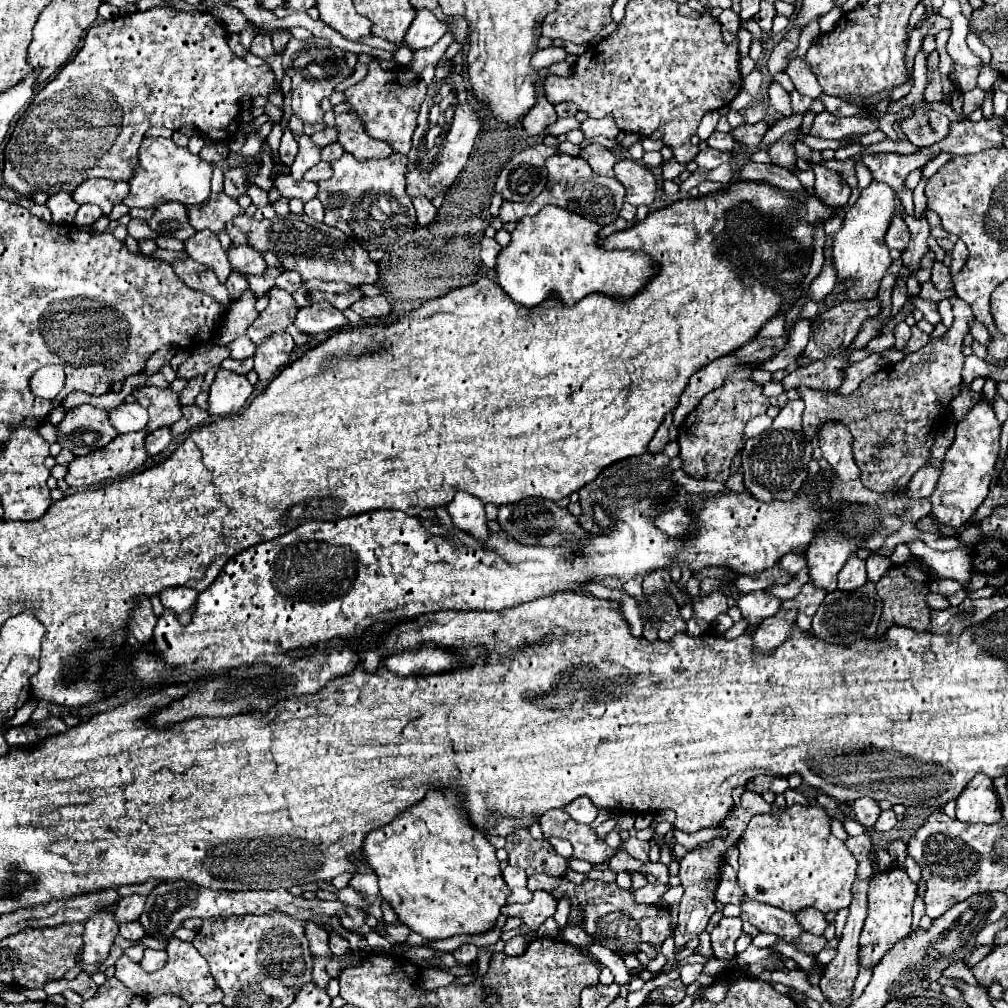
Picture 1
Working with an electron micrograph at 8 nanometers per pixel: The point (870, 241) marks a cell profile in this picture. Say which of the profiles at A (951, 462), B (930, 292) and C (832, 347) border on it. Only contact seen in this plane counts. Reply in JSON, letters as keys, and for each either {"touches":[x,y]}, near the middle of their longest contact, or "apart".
{"A":"apart","B":"apart","C":{"touches":[857,301]}}

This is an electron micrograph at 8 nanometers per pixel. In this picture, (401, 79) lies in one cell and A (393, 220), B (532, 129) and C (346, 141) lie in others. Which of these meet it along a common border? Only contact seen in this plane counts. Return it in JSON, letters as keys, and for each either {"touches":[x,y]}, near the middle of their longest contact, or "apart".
{"A":{"touches":[400,153]},"B":"apart","C":{"touches":[371,135]}}

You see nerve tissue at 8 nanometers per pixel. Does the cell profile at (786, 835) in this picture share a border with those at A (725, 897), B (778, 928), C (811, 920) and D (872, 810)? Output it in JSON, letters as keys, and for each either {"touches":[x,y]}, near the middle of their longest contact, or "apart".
{"A":{"touches":[740,886]},"B":{"touches":[771,905]},"C":{"touches":[810,907]},"D":"apart"}

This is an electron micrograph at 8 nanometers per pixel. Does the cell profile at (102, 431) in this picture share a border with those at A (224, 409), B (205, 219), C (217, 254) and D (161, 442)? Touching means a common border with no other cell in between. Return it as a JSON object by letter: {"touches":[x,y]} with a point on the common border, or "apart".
{"A":"apart","B":"apart","C":"apart","D":"apart"}

